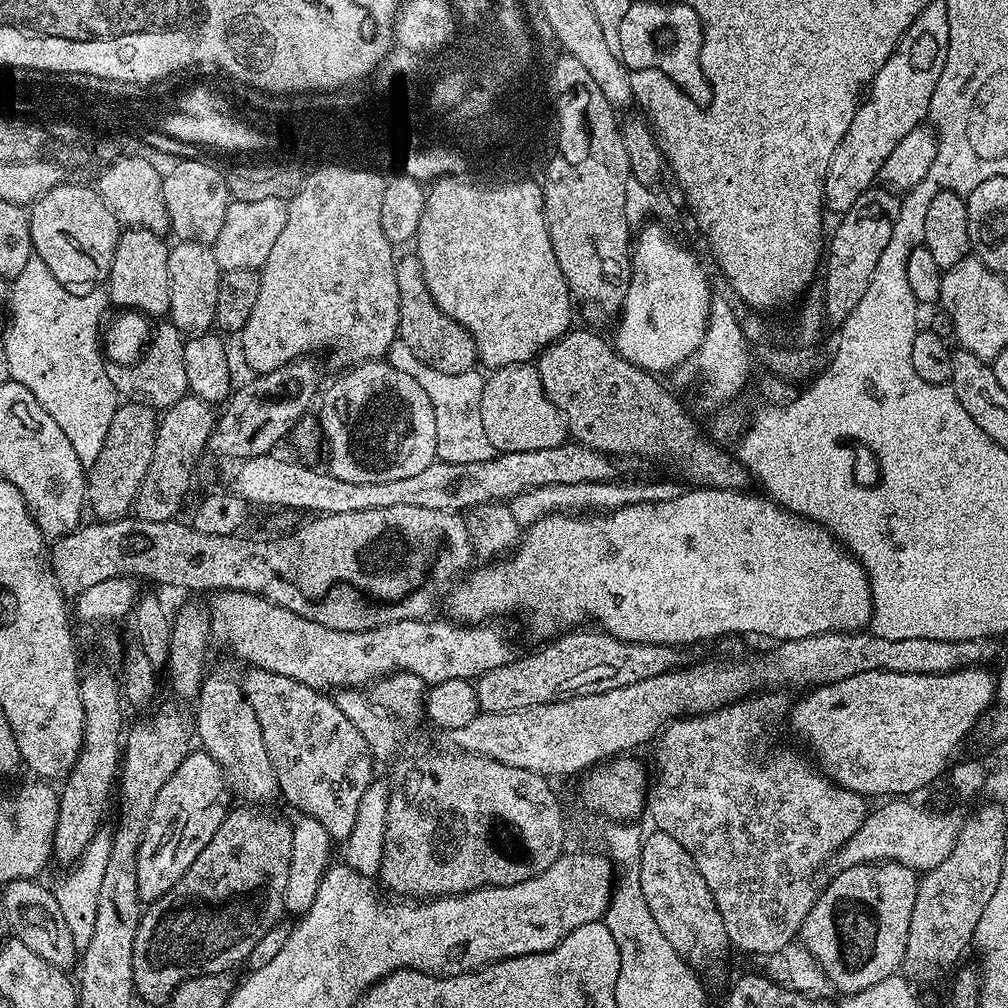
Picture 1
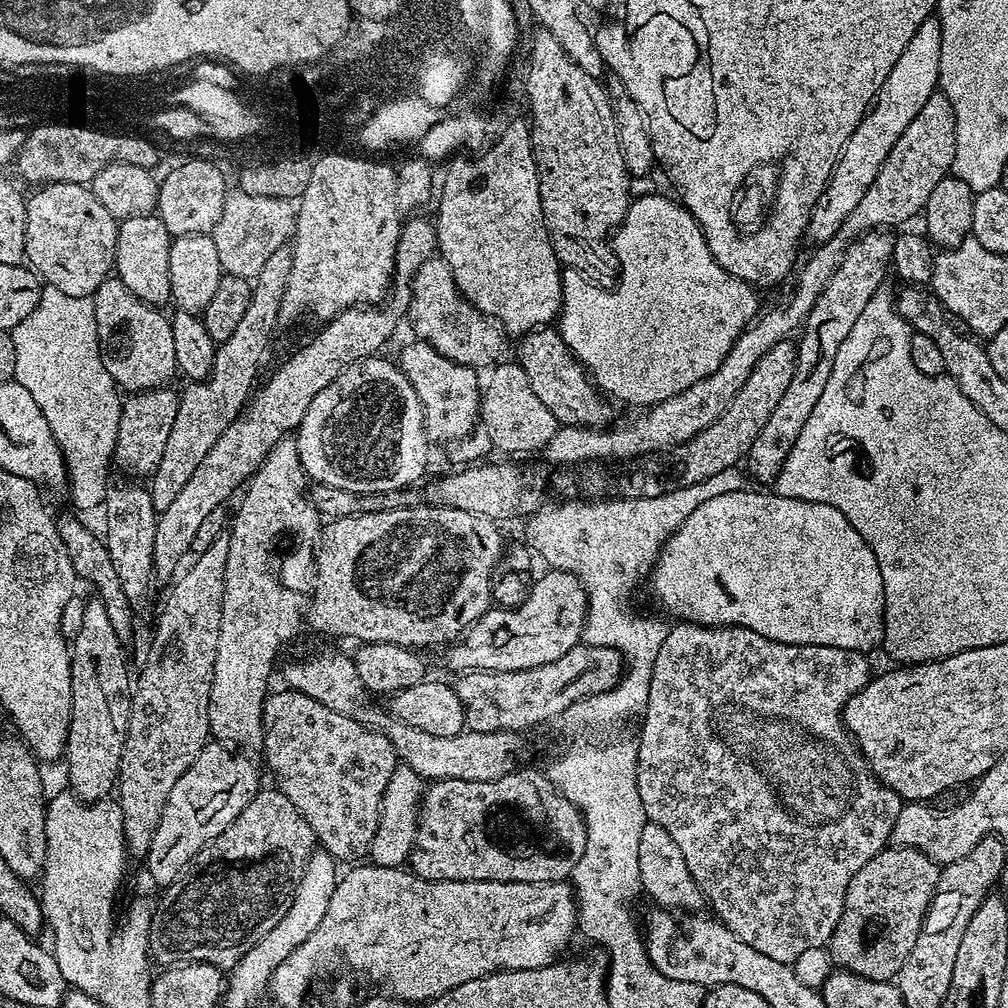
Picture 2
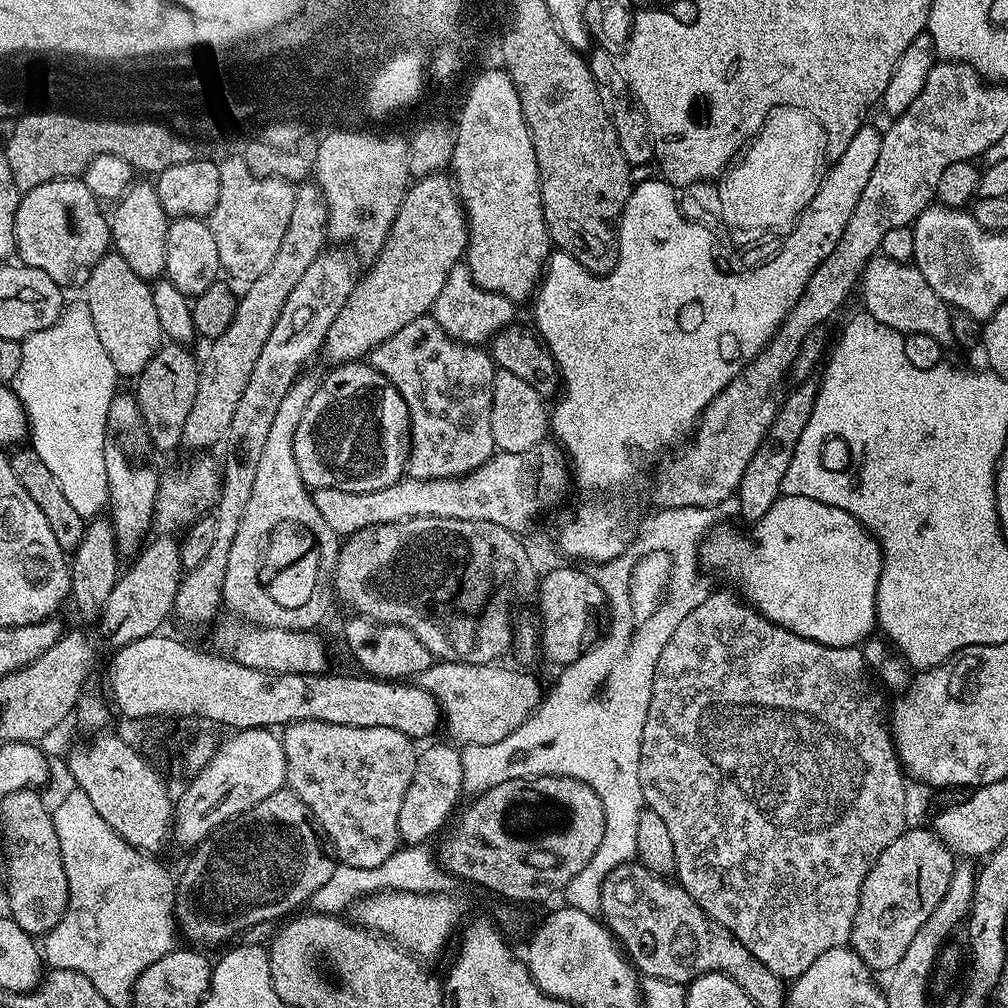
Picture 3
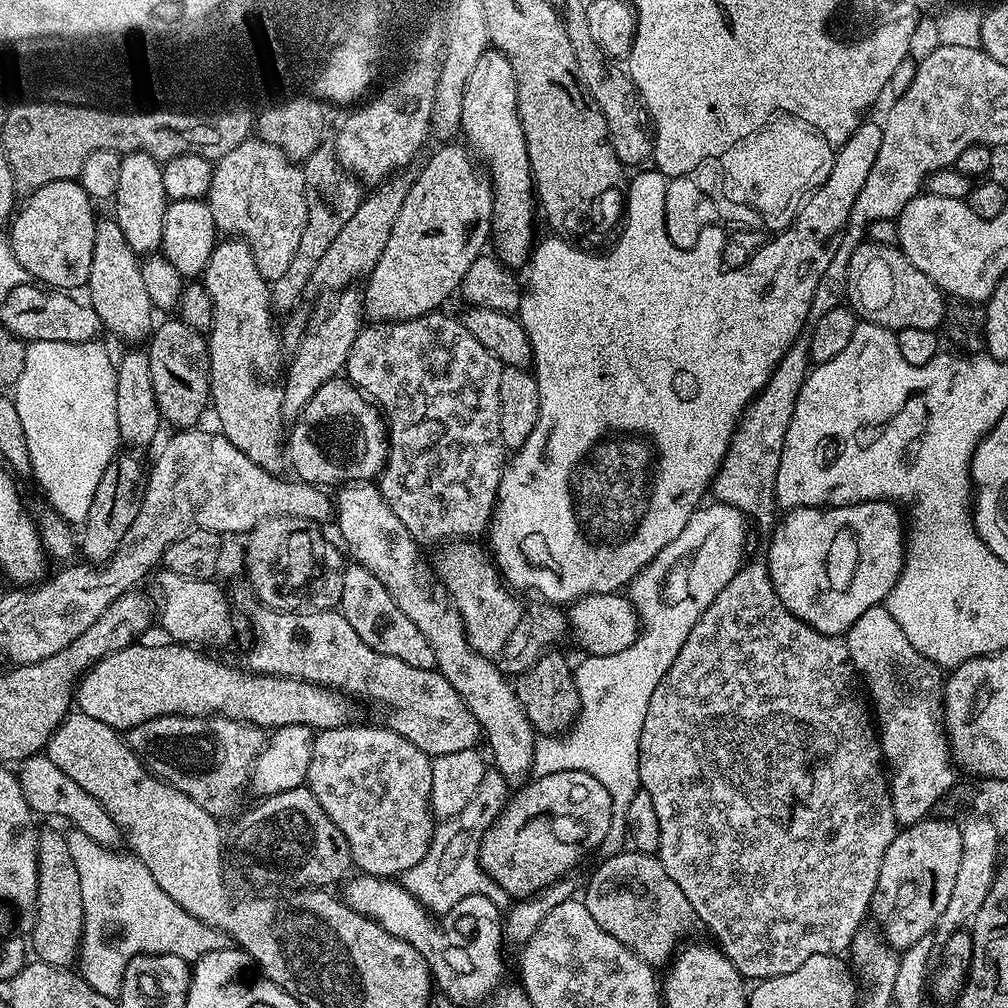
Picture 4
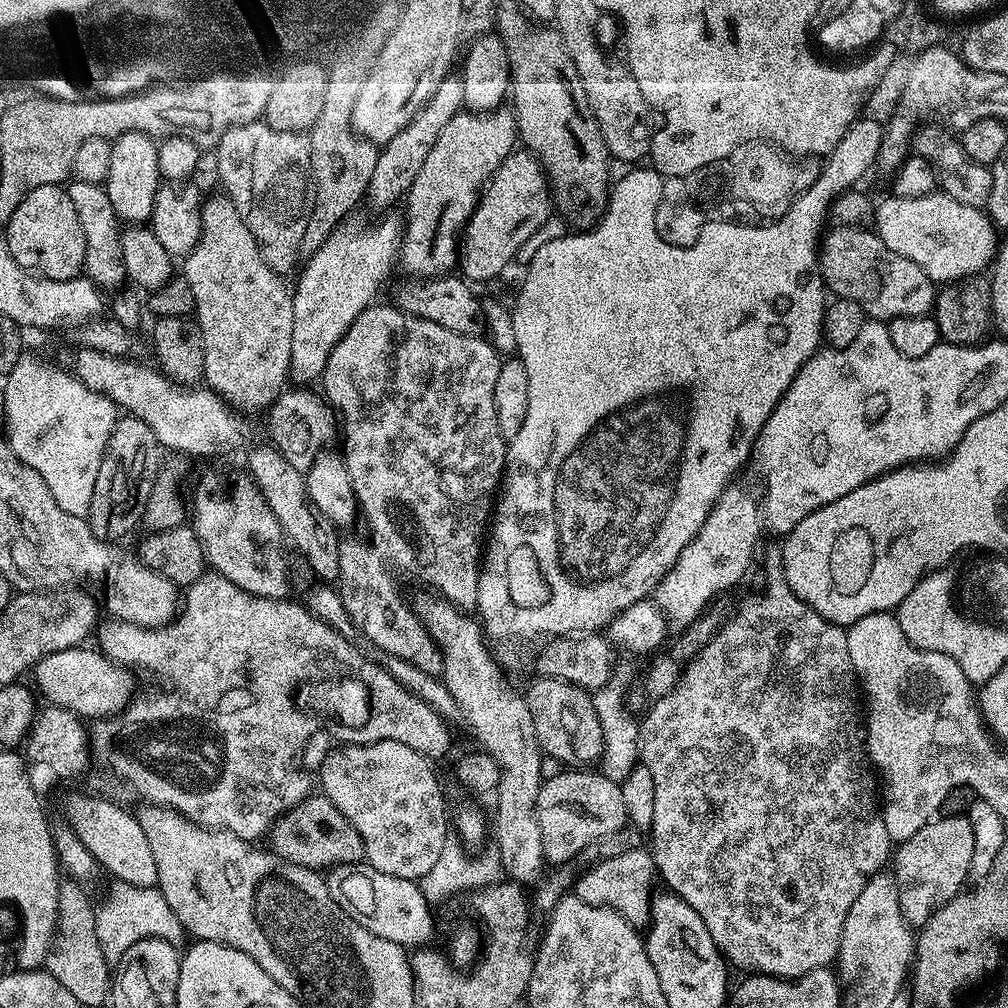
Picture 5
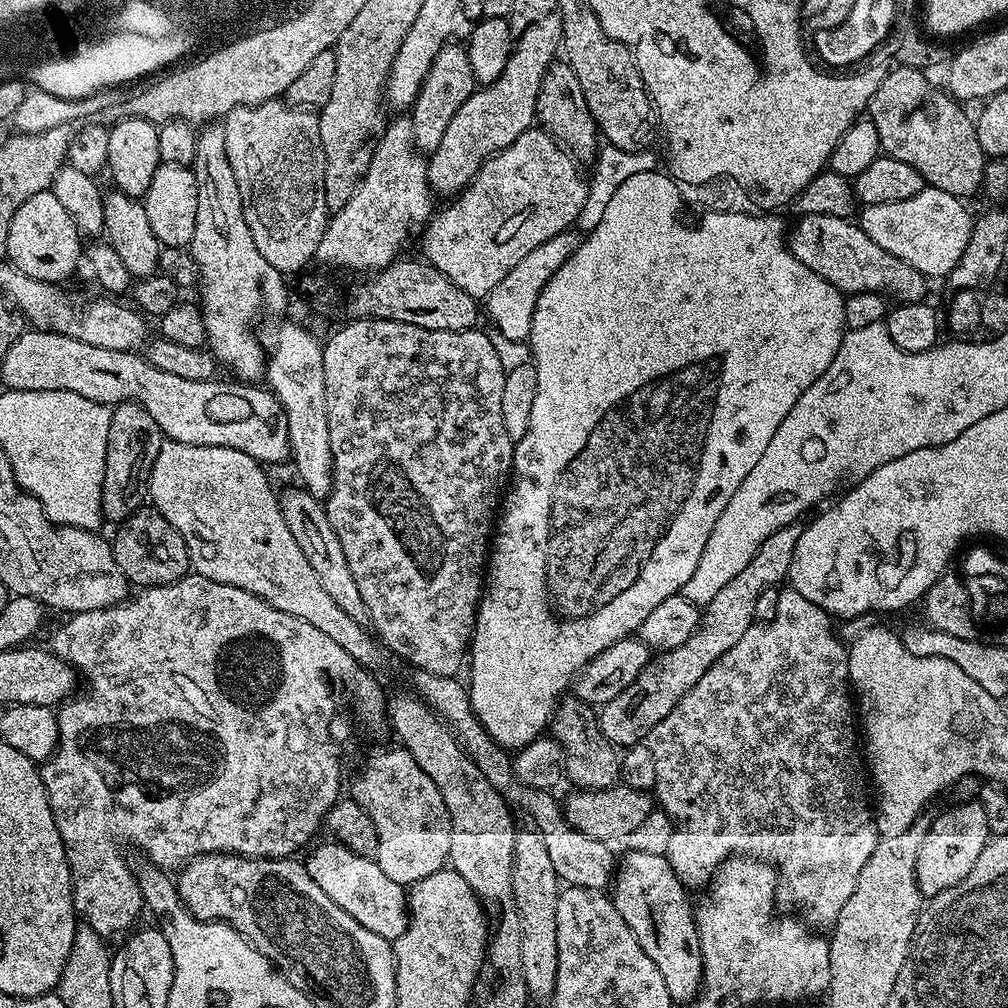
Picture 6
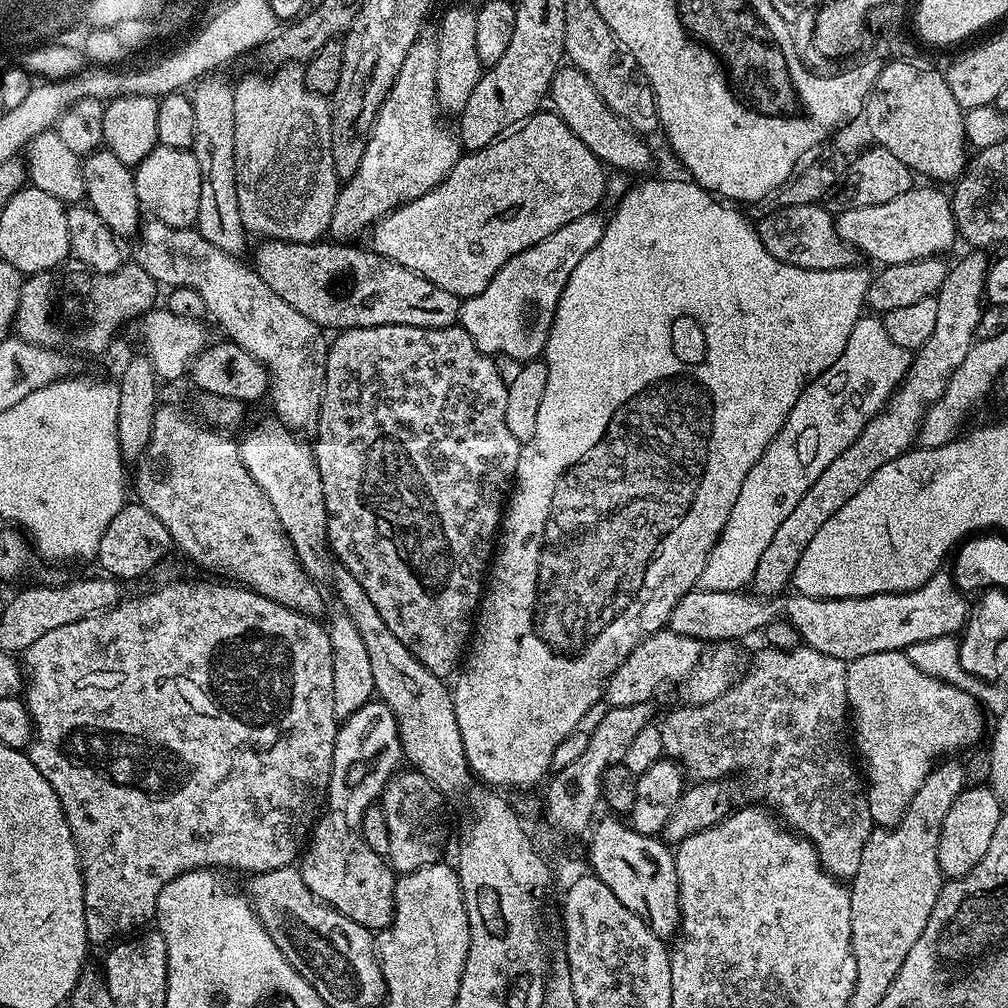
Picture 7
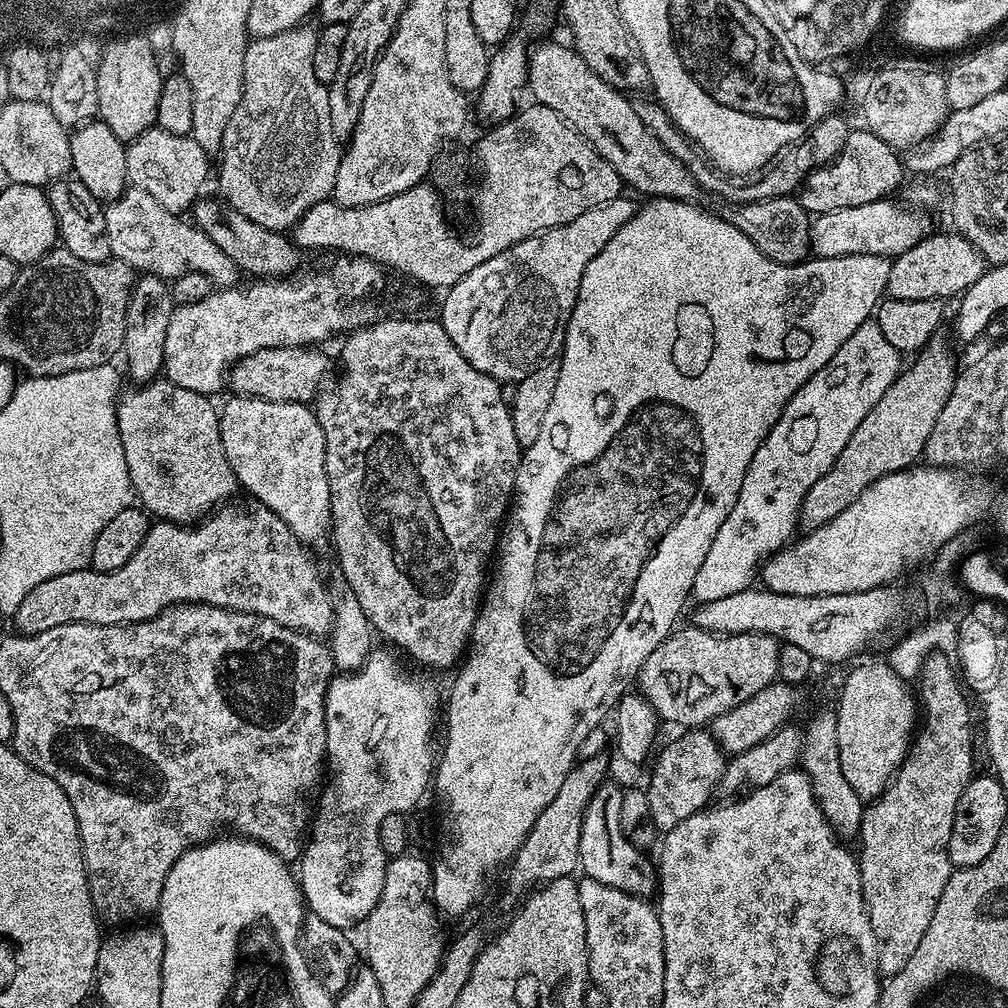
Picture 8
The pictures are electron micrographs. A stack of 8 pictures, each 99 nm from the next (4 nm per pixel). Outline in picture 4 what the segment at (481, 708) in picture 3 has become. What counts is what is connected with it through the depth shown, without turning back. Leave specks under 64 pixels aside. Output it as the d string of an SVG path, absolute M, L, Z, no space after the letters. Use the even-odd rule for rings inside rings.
M256 606L252 612L252 649L248 652L247 667L253 672L269 674L291 674L301 680L310 680L314 684L327 684L329 688L348 693L353 698L369 696L372 702L392 700L396 704L396 727L393 728L402 738L414 742L418 750L435 757L477 747L476 739L481 739L480 723L466 706L466 702L450 686L450 682L436 668L415 668L402 658L387 656L375 652L358 633L354 626L338 610L277 610L267 606Z

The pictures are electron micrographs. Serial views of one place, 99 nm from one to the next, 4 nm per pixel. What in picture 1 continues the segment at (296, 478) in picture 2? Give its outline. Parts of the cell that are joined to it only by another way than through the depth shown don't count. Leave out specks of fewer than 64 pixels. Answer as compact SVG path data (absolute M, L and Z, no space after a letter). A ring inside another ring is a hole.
M205 675L196 698L195 735L196 732L200 735L203 751L209 752L224 769L229 789L235 795L237 792L245 805L271 805L268 803L280 796L278 778L274 774L274 762L270 762L270 754L266 754L262 726L244 696L241 681L228 676Z

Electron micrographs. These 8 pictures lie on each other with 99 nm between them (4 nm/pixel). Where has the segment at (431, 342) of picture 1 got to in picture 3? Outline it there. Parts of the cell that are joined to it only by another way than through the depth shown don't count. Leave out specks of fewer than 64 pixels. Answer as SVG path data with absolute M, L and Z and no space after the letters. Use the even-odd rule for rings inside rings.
M467 263L455 264L446 278L446 286L434 302L431 315L454 338L463 344L484 346L491 341L496 333L502 331L507 324L517 319L517 305L508 300L500 292L487 292L482 286L474 282Z

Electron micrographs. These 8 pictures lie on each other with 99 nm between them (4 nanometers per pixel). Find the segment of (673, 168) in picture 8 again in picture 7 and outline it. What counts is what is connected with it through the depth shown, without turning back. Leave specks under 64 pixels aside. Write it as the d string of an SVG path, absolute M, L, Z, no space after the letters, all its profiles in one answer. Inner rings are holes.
M571 66L557 68L552 76L550 104L556 115L564 119L566 126L570 126L572 133L609 169L621 168L624 172L644 172L647 168L649 171L653 167L652 148L644 145L640 141L643 139L608 109L598 90L594 90L594 86L586 78L586 74Z

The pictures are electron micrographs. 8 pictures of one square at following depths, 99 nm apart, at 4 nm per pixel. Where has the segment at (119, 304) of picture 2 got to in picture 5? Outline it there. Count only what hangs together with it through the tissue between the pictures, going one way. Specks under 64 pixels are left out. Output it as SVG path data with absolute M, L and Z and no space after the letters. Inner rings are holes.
M73 179L67 185L70 202L74 202L74 211L78 214L78 222L82 226L82 234L86 238L86 254L84 255L84 272L87 279L101 289L116 290L125 283L124 262L122 260L122 221L114 214L114 206L106 194L103 184L91 184Z

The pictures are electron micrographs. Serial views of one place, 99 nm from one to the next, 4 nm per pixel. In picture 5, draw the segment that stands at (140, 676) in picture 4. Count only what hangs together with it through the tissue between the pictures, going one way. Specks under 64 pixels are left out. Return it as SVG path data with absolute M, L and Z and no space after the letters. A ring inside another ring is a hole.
M92 646L58 650L58 654L38 661L31 669L31 676L35 691L41 697L44 695L51 707L65 708L81 718L115 716L130 703L135 691L133 673Z

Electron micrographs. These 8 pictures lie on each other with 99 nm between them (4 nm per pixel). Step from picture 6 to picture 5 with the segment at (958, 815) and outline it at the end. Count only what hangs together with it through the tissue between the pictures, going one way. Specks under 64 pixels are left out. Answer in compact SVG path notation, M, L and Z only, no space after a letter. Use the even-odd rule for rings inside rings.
M964 814L943 816L929 820L914 838L899 841L897 848L900 849L894 852L894 875L900 891L902 914L912 926L924 924L947 900L960 895L965 887L964 880L969 879L970 857L974 854L974 826L970 826Z

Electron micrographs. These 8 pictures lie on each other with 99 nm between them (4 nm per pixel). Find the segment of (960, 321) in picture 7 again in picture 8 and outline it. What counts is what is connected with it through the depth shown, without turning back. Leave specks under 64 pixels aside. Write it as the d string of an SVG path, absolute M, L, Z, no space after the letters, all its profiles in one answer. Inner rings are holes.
M940 334L933 336L926 347L911 357L912 365L901 371L886 394L878 398L874 410L858 422L858 430L850 434L850 442L842 446L842 454L838 454L834 466L810 486L800 507L798 528L801 533L826 526L826 522L842 514L866 486L878 482L878 478L886 474L913 467L923 457L926 438L930 438L934 422L938 422L938 414L942 414L942 406L946 406L946 398L950 398L958 375L956 356L942 337Z

